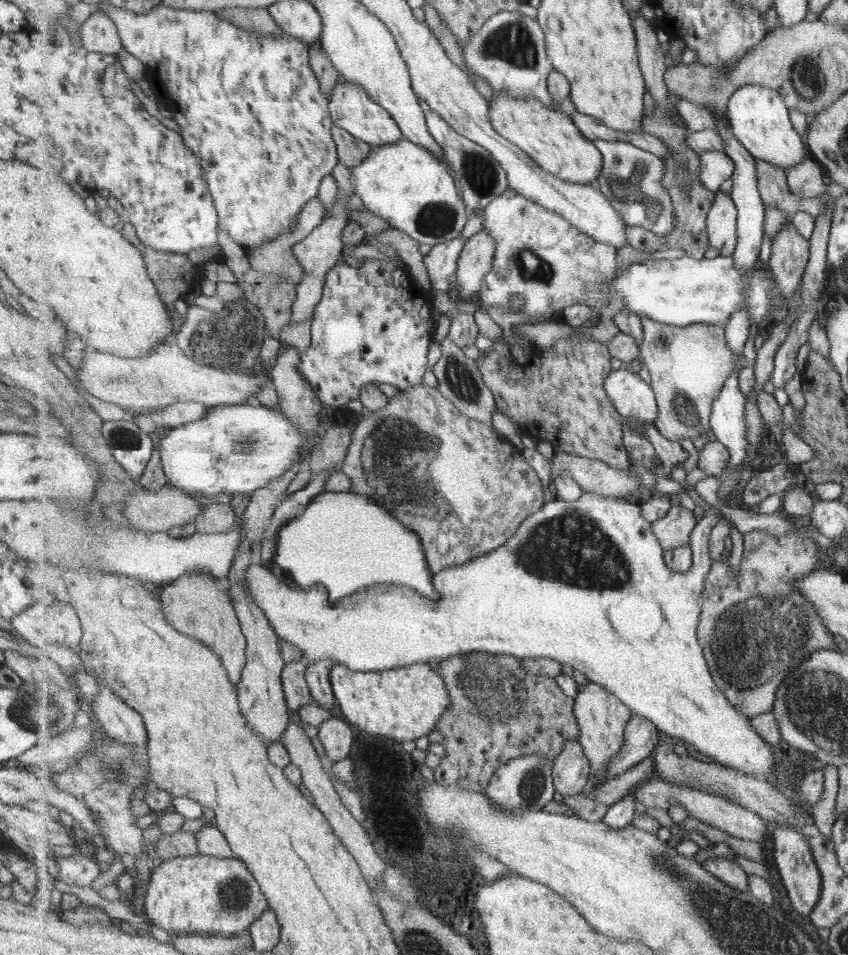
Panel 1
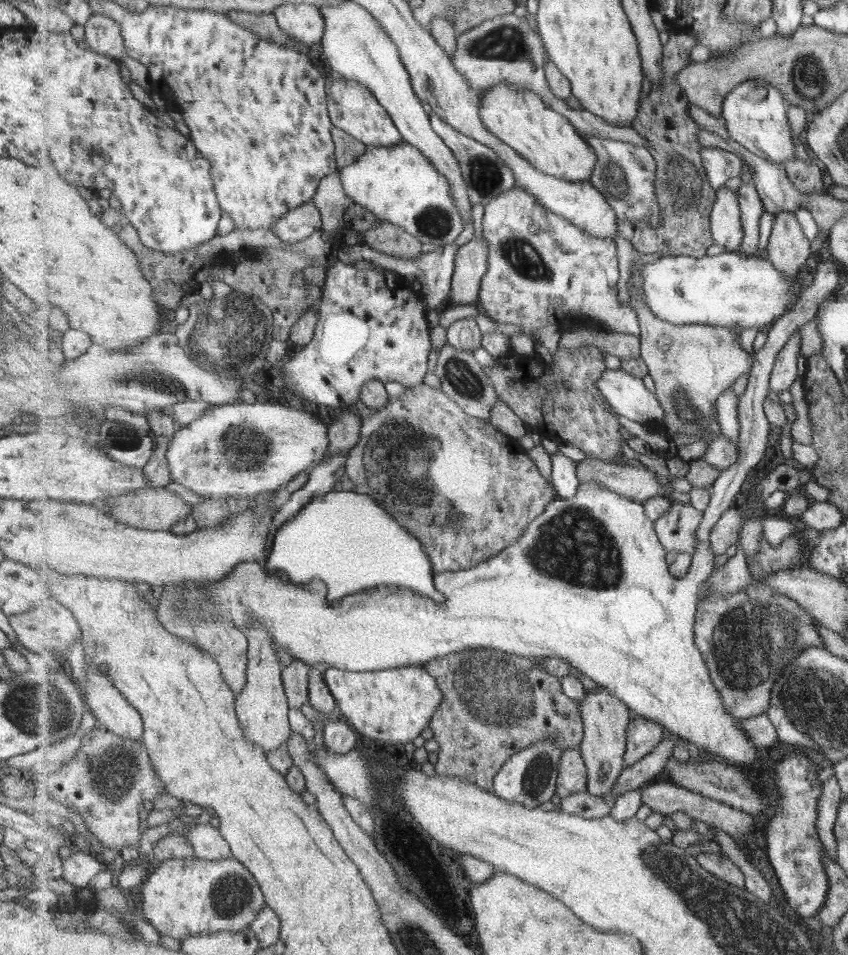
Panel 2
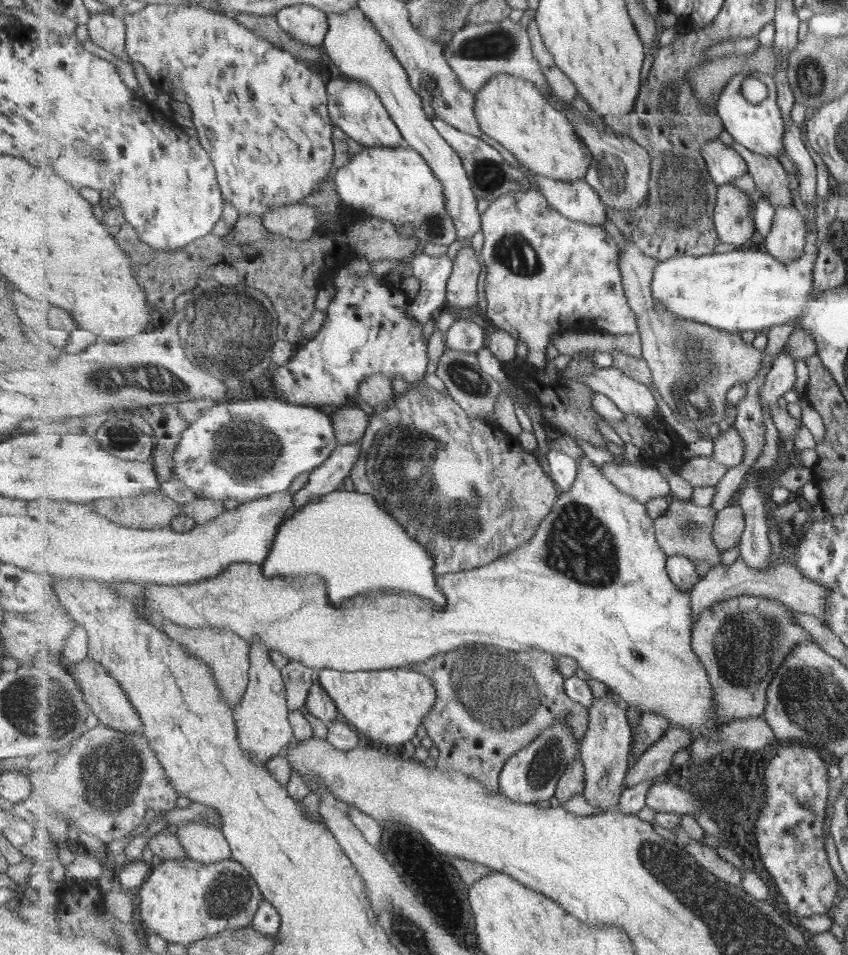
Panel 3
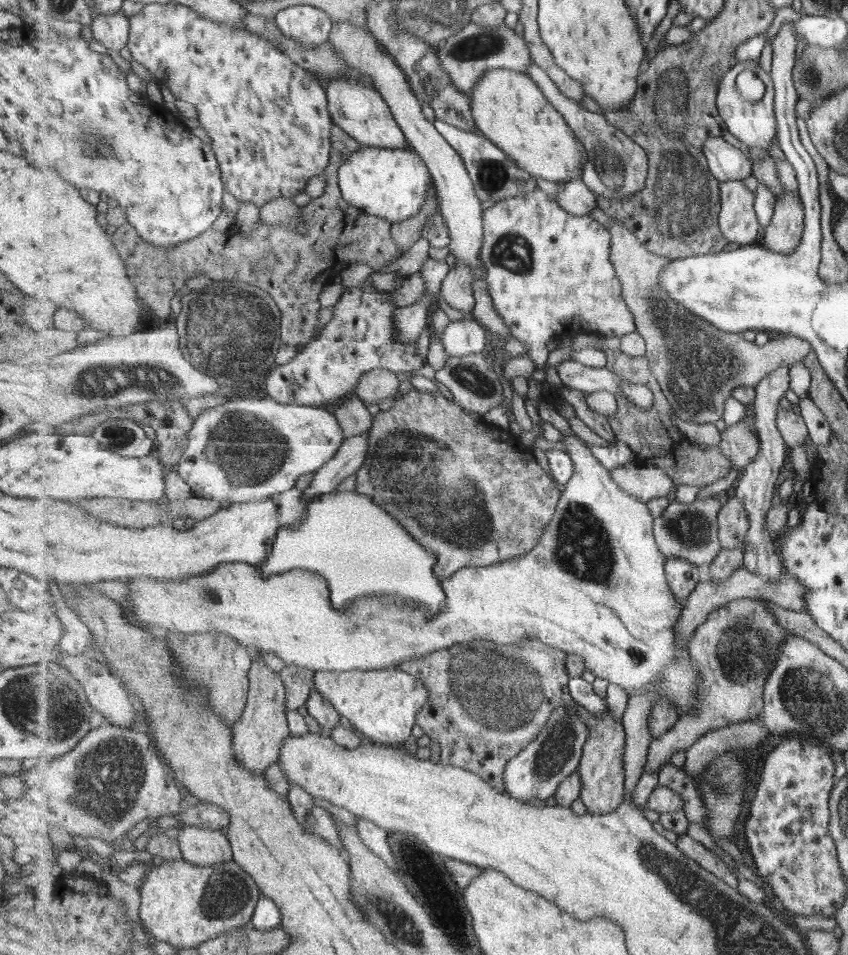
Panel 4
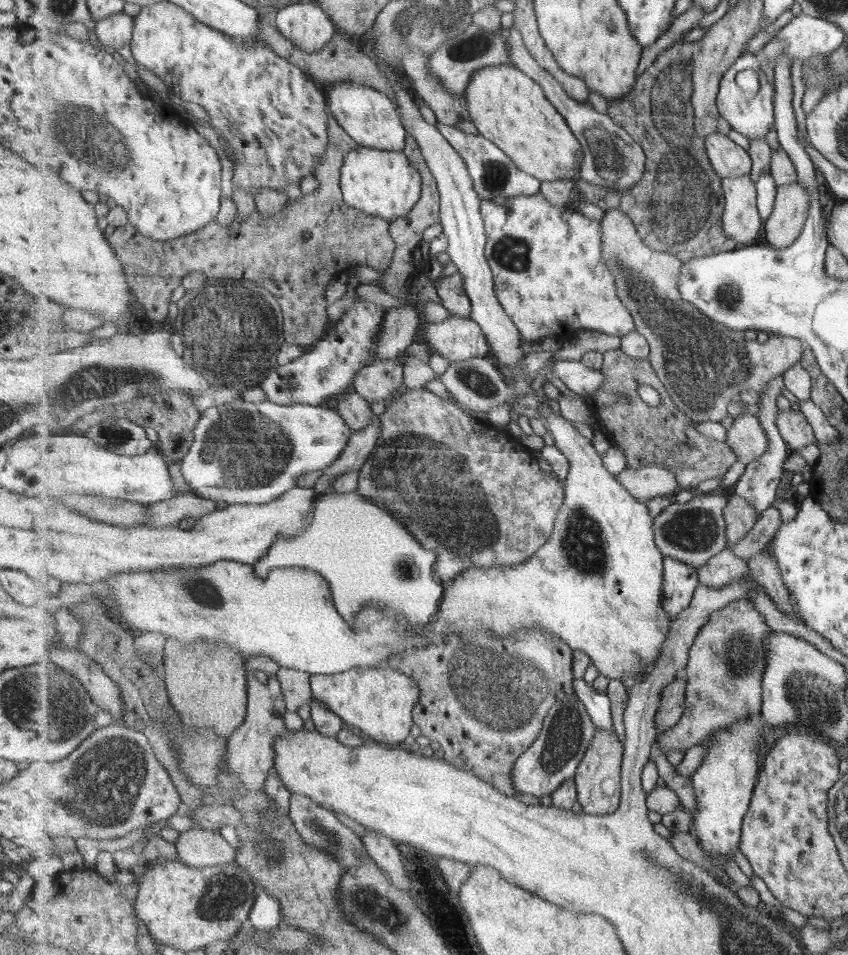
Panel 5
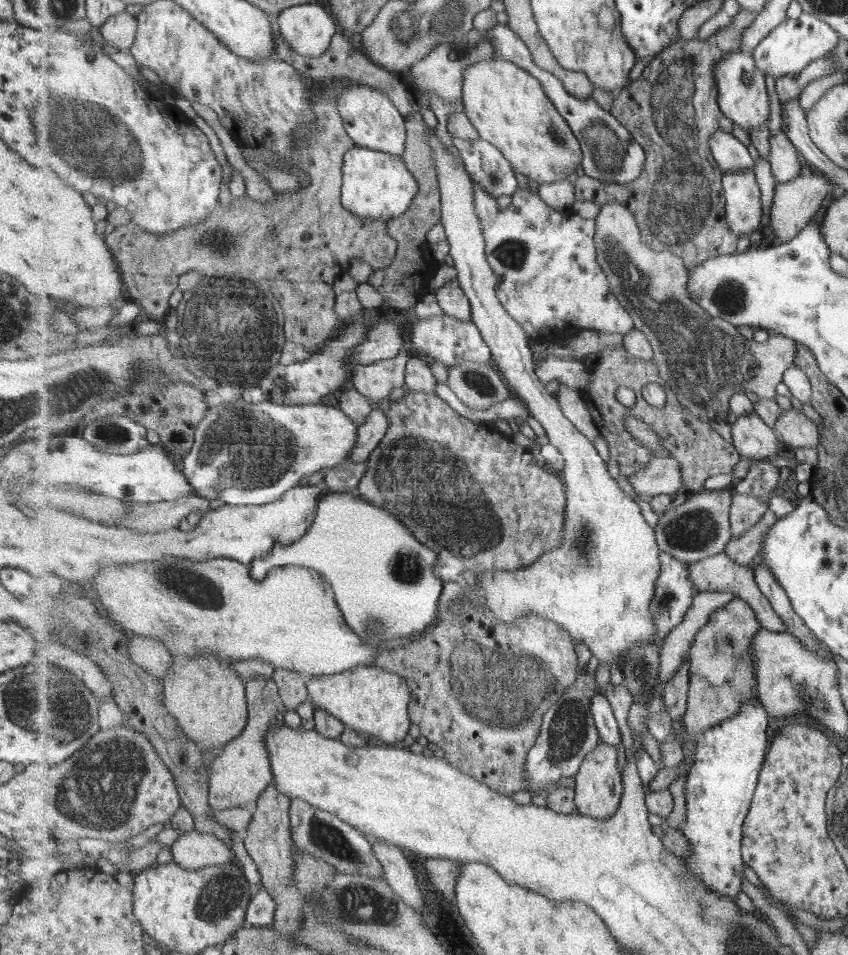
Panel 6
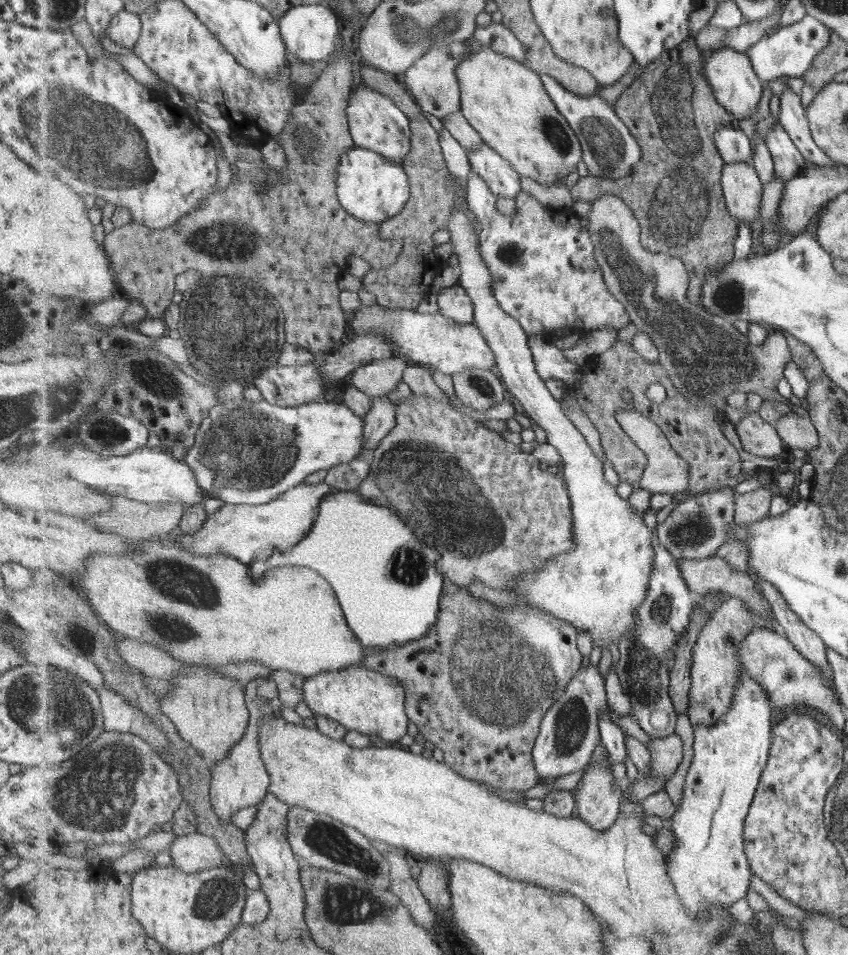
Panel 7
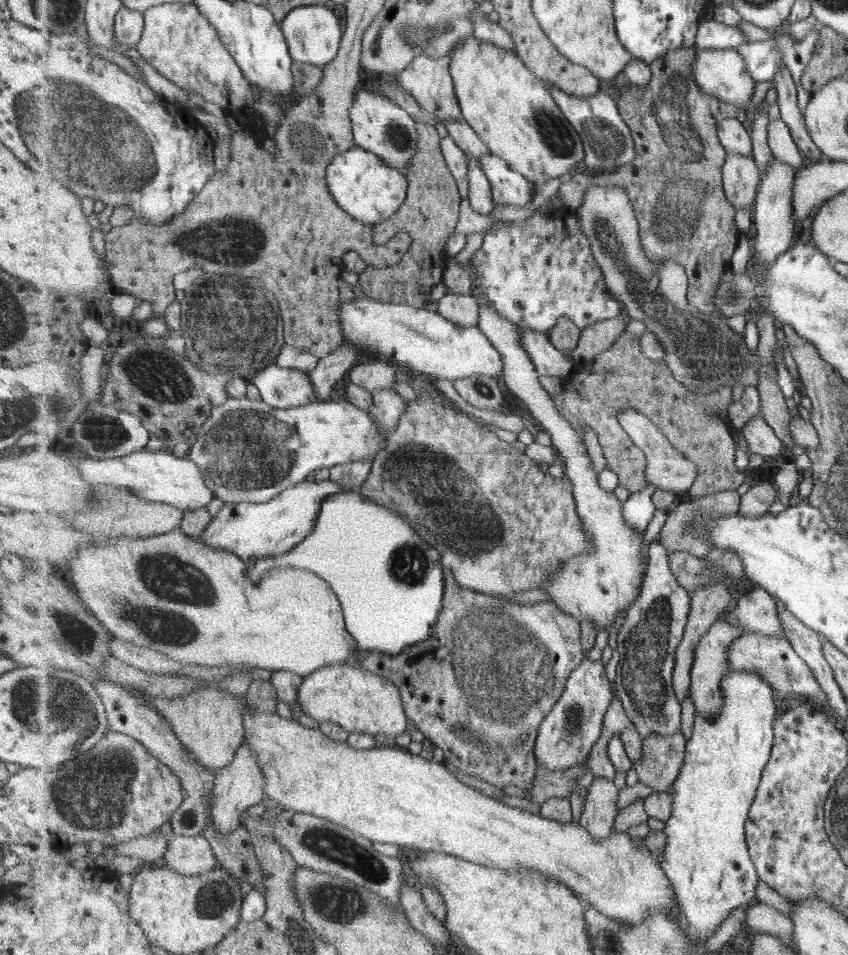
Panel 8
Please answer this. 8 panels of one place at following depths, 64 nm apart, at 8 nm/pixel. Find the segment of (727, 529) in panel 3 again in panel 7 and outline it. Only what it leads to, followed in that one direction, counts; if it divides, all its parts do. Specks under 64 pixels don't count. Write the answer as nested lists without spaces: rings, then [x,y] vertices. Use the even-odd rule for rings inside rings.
[[[775,487],[759,488],[753,492],[737,495],[735,524],[749,526],[770,516],[772,500],[777,494]]]

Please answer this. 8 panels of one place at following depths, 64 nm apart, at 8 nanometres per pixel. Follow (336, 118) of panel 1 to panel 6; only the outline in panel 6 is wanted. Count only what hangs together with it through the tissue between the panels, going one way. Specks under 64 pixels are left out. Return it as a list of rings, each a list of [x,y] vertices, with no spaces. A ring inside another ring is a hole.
[[[348,85],[340,92],[337,110],[357,146],[395,156],[401,156],[405,152],[408,137],[407,117],[397,109],[388,94],[383,94],[368,85]]]

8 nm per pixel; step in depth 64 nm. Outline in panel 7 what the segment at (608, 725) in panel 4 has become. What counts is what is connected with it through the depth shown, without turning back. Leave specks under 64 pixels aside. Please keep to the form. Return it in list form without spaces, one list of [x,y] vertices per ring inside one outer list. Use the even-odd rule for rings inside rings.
[[[608,751],[606,756],[609,767],[604,763],[590,764],[581,771],[581,781],[577,782],[578,816],[595,830],[614,826],[622,811],[624,782],[613,776]]]

